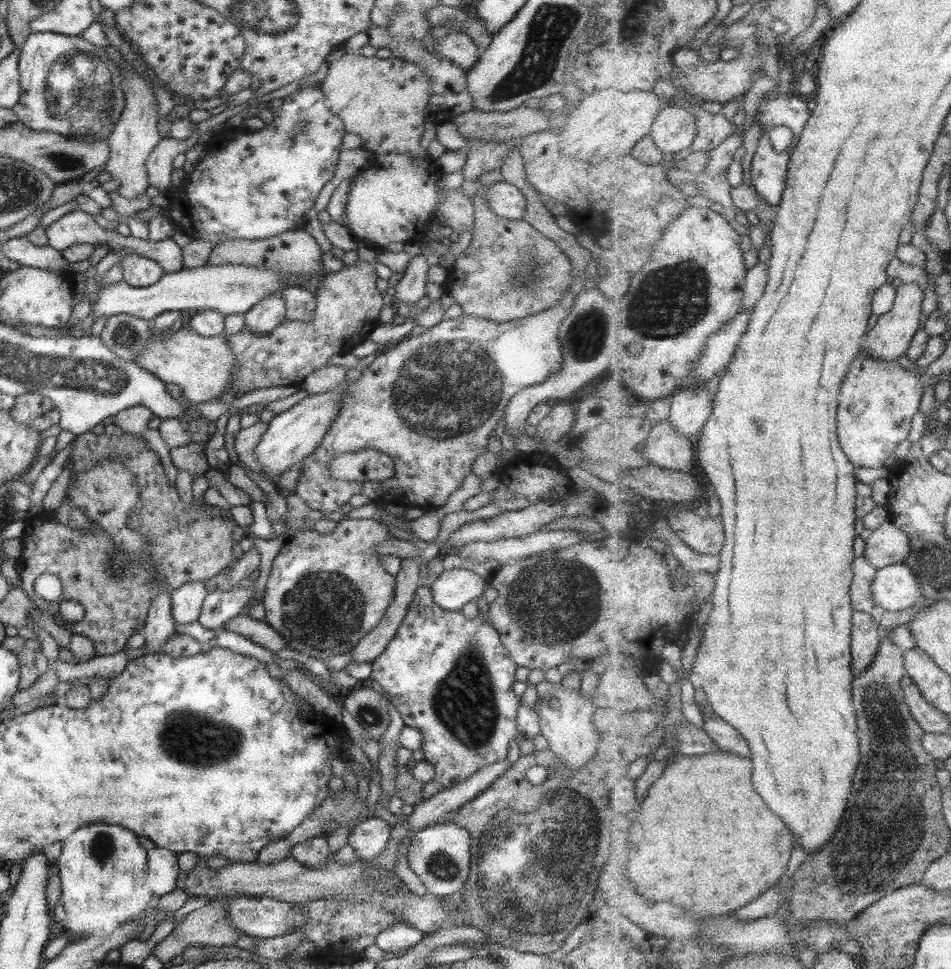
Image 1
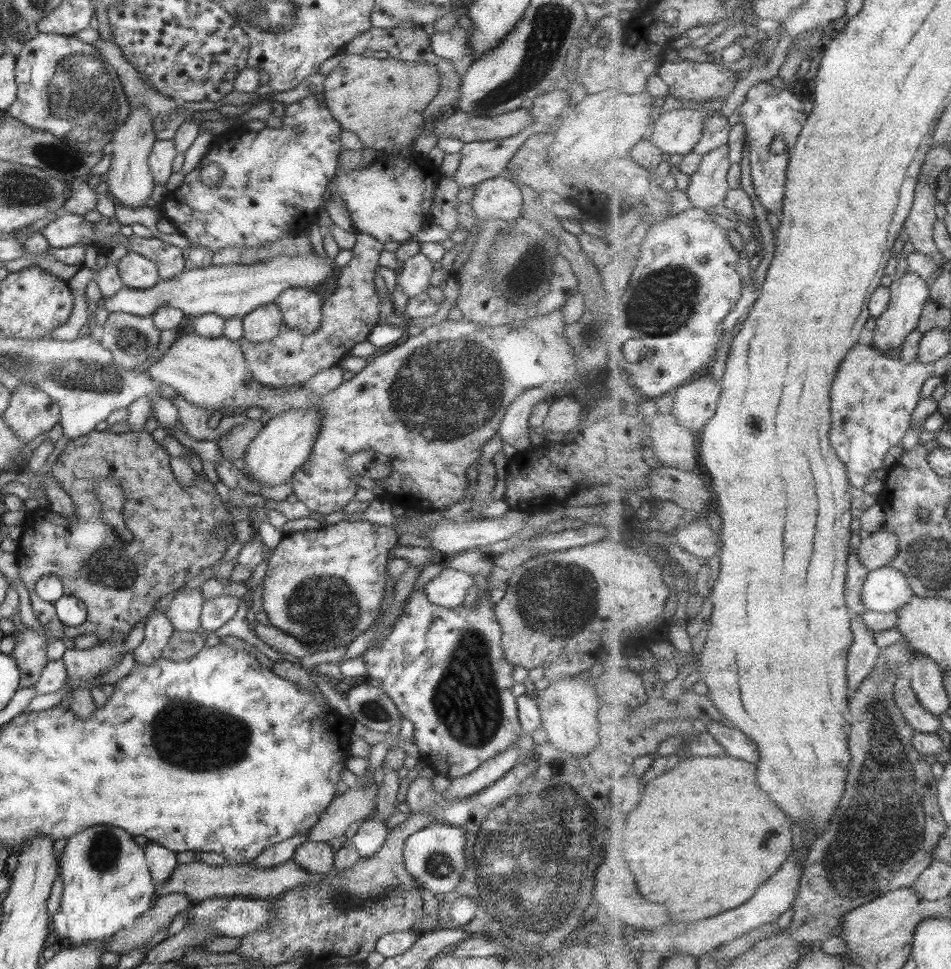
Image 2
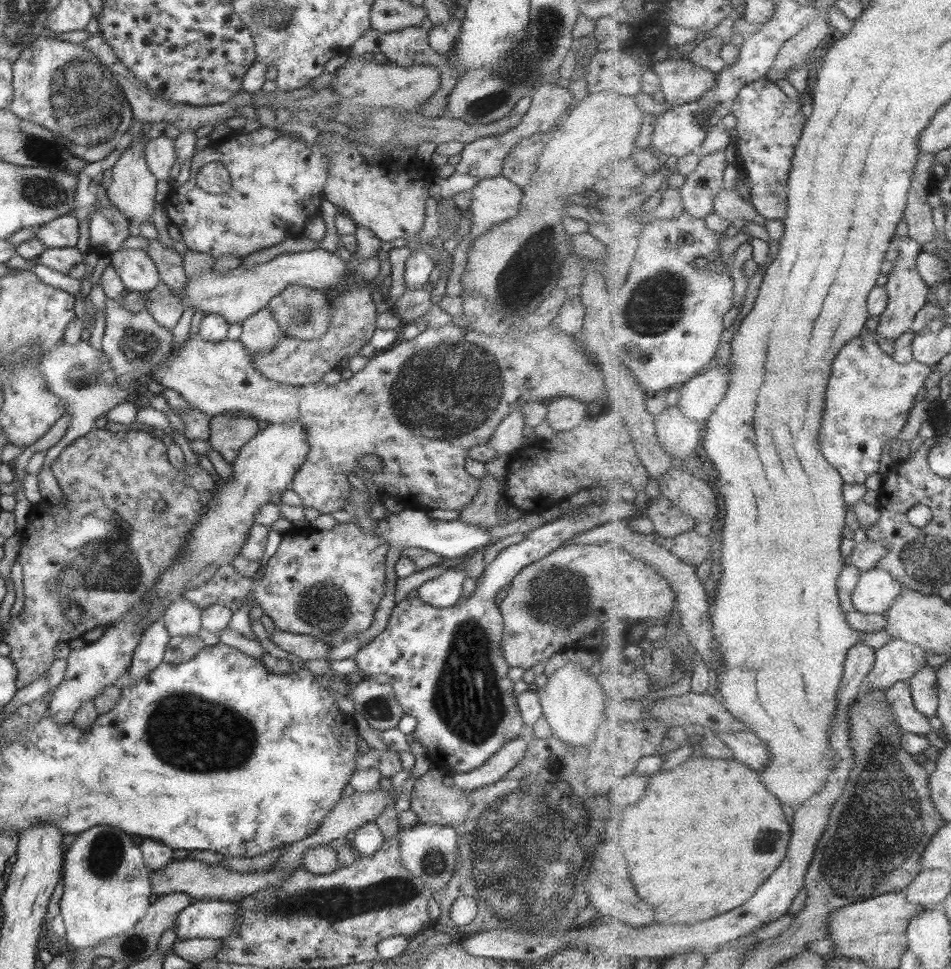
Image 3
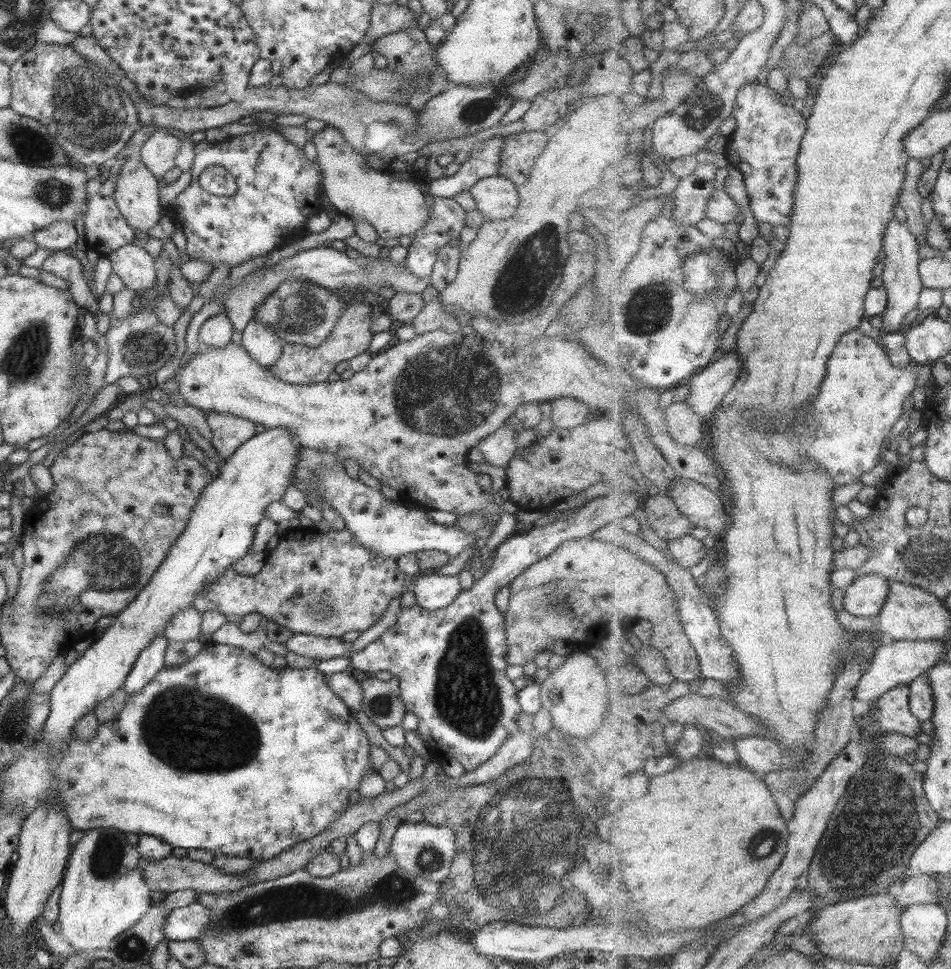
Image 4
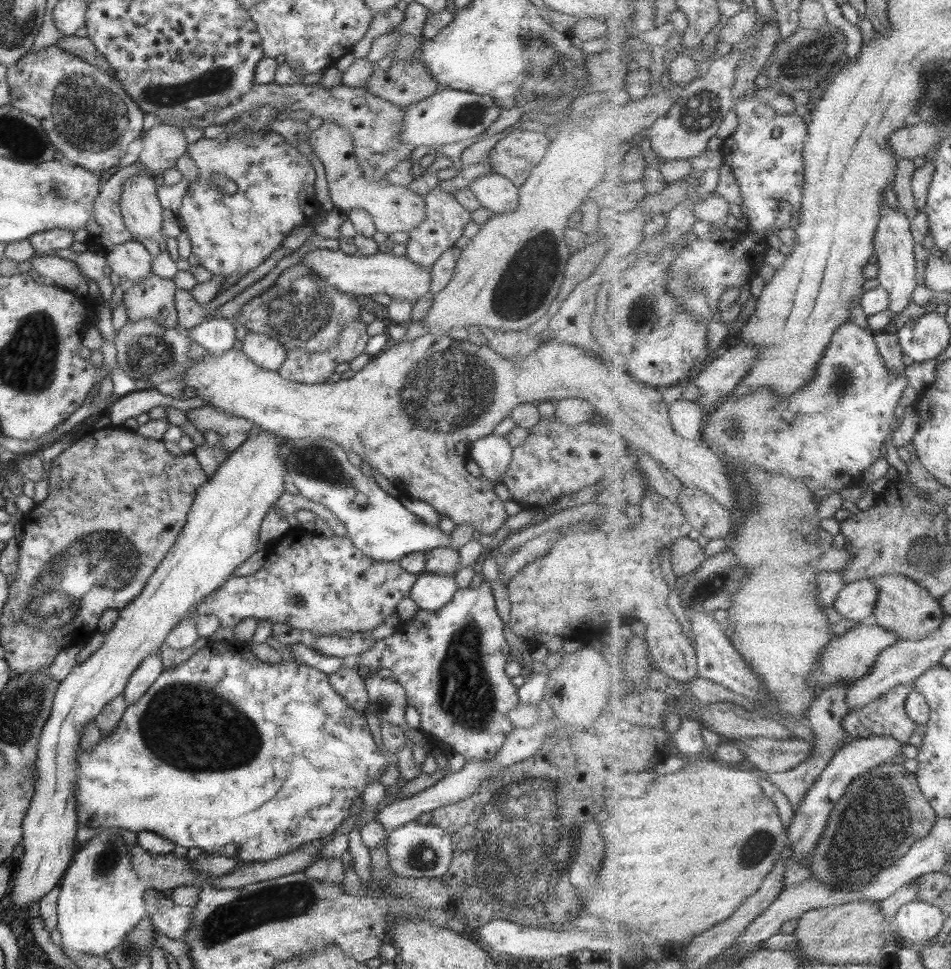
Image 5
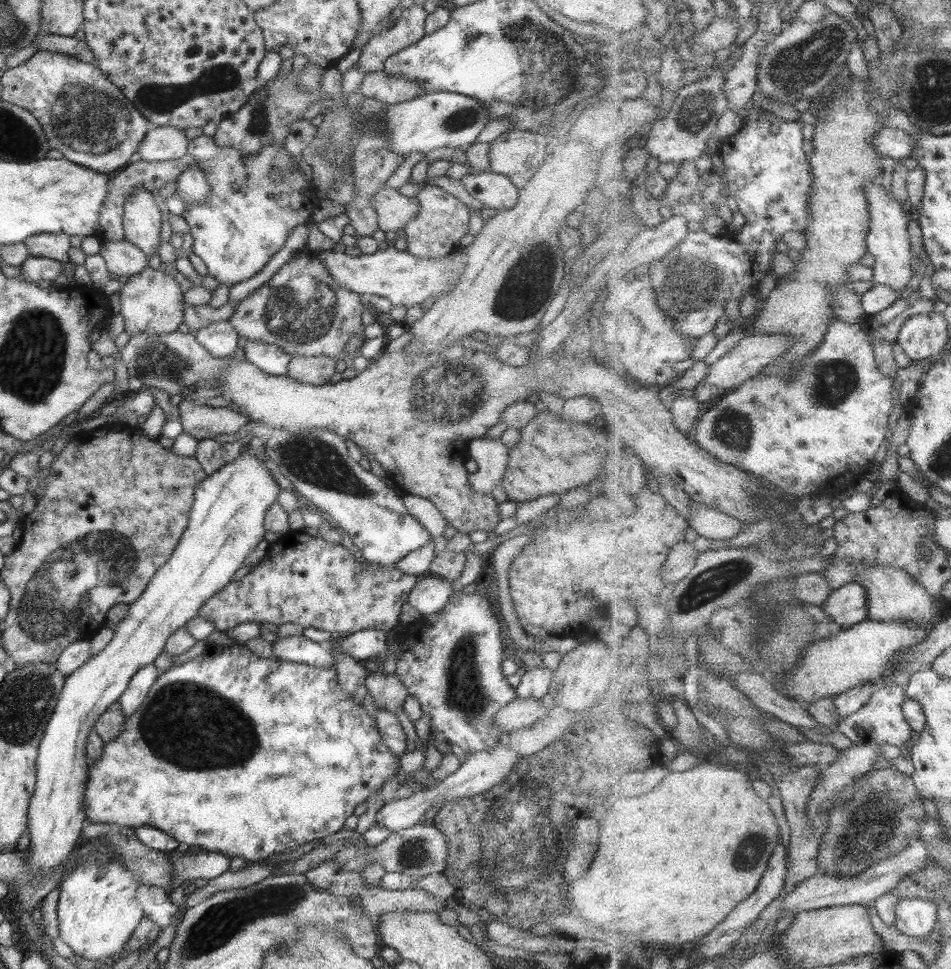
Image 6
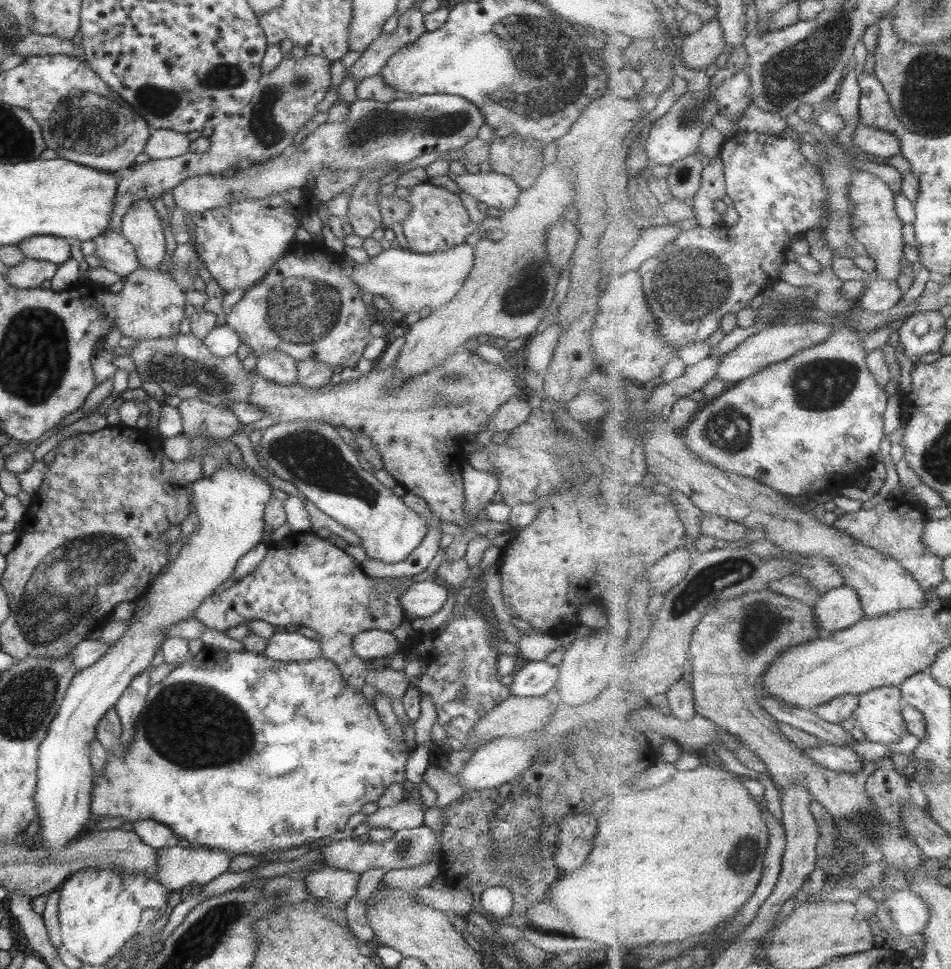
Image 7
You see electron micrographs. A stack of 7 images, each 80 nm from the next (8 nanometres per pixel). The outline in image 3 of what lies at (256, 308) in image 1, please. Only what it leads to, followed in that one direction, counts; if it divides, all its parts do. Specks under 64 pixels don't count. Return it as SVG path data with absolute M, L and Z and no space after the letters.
M262 308L246 318L238 341L252 354L271 350L283 336L282 330L272 319L268 308Z

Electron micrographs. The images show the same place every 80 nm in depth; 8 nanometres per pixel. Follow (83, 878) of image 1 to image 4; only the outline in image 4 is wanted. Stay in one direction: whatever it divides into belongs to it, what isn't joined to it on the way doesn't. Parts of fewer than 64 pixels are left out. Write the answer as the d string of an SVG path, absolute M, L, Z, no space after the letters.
M93 828L71 848L67 864L59 884L58 917L62 940L79 951L103 949L109 946L121 932L131 928L152 905L154 896L146 887L138 870L139 854L131 848L125 834L113 828Z

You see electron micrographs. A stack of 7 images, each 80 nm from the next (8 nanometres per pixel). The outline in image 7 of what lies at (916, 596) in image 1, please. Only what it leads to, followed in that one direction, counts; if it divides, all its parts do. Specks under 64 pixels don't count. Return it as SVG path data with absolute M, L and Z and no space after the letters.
M846 585L821 595L814 608L817 625L827 634L849 629L866 616L860 594Z

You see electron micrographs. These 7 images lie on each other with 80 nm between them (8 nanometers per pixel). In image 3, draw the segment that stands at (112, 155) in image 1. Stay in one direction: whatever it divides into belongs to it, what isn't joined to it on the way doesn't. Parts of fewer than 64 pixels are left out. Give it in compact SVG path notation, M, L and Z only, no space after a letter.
M132 120L131 127L127 131L129 145L124 150L117 162L112 166L111 183L106 187L106 196L112 205L131 223L139 226L145 221L149 221L155 206L155 183L156 178L147 169L145 159L143 159L143 150L147 139L143 139L143 123Z

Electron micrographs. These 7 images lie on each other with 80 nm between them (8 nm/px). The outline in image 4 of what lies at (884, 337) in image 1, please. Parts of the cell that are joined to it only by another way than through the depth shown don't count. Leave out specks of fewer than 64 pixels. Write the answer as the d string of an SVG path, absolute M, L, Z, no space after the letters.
M895 218L895 220L889 224L889 228L887 228L887 234L884 236L883 244L886 257L882 262L884 269L881 278L883 280L883 287L888 292L888 307L884 312L882 320L883 327L881 330L887 333L899 333L906 330L907 324L915 316L917 308L919 308L919 294L921 294L921 290L925 287L922 276L920 275L920 262L922 260L919 258L919 242L917 242L917 238L913 236L912 232L907 228L907 225L905 223L901 224L901 222Z

